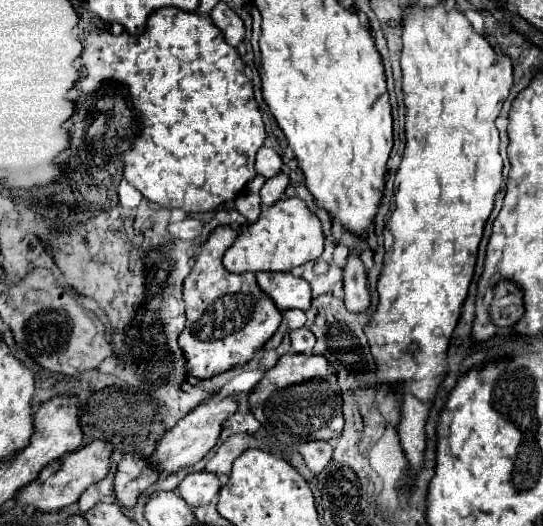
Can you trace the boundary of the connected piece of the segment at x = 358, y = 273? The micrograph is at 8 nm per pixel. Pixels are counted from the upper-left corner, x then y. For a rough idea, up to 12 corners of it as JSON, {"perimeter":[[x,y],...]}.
{"perimeter":[[357,250],[343,268],[345,306],[361,312],[369,306],[367,272]]}

